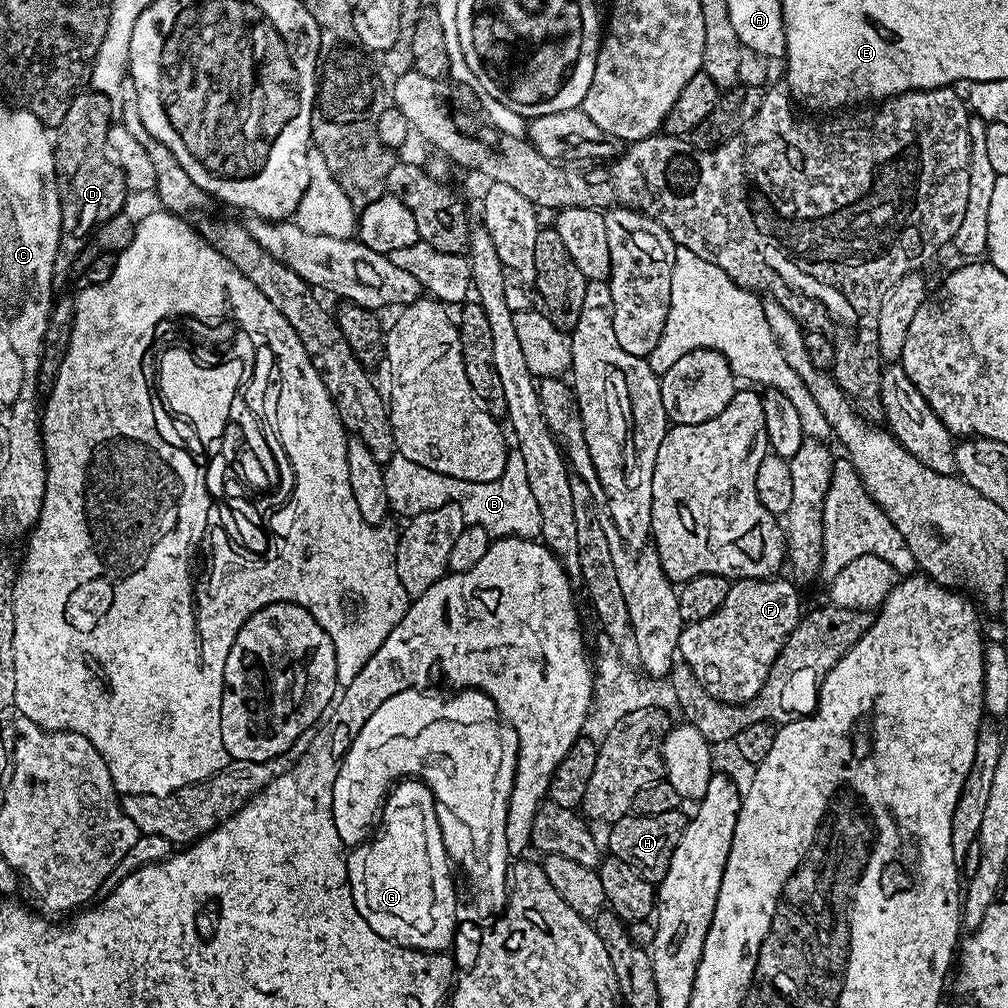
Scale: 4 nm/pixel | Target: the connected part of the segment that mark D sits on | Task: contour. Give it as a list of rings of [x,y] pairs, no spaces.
[[[84,90],[70,102],[70,110],[66,110],[66,118],[62,118],[59,128],[54,132],[54,147],[56,149],[56,185],[60,195],[62,222],[58,238],[58,254],[54,254],[53,289],[60,287],[68,280],[68,271],[73,271],[78,254],[88,245],[89,239],[98,225],[125,207],[124,199],[130,196],[126,186],[126,178],[122,170],[112,161],[106,146],[106,134],[114,120],[114,105],[101,92]]]

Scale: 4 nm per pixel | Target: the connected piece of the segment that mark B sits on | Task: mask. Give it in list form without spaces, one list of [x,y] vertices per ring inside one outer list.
[[[518,450],[509,451],[506,466],[494,482],[466,482],[462,478],[450,478],[446,474],[438,474],[438,470],[426,470],[426,466],[418,466],[418,462],[410,462],[410,458],[399,454],[393,454],[384,465],[384,481],[389,509],[403,518],[456,503],[462,510],[465,525],[482,526],[489,537],[521,536],[524,540],[535,540],[540,535],[542,516],[538,514],[538,502],[534,502],[530,482],[526,482],[526,465]]]

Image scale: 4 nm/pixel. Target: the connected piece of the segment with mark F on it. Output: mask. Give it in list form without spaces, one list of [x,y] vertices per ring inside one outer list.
[[[780,579],[736,580],[729,587],[726,602],[717,612],[710,614],[710,618],[702,618],[702,622],[694,622],[680,631],[679,659],[688,664],[690,670],[694,670],[694,678],[702,682],[704,689],[715,700],[721,700],[727,704],[744,704],[750,698],[754,698],[754,694],[762,690],[762,682],[766,682],[774,658],[778,658],[786,638],[800,621],[801,589],[791,579]]]

